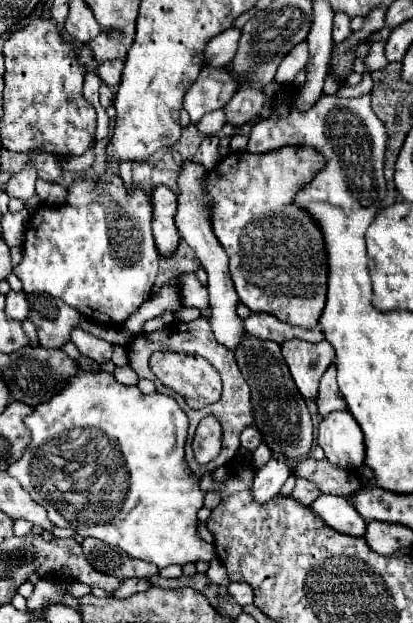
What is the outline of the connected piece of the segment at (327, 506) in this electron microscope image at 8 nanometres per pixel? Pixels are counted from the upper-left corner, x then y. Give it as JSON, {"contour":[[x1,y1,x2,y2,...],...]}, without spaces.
{"contour":[[321,494,315,504,309,506,311,512,315,512,323,522,341,532,351,536,363,536,365,534,365,520,355,512,355,508,343,498,343,496,327,496]]}

